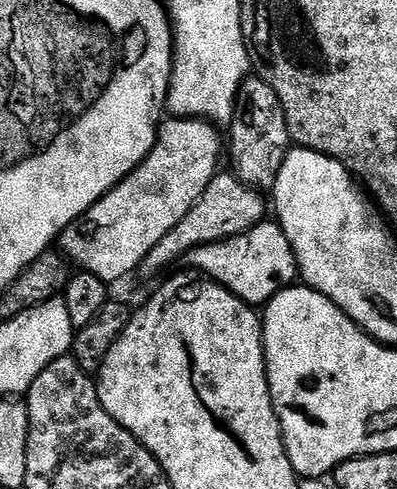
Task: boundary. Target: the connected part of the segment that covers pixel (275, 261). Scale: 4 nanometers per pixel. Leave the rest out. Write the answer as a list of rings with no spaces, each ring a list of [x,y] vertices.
[[[273,220],[260,222],[258,226],[251,228],[247,234],[236,234],[233,238],[228,238],[222,242],[197,246],[187,255],[187,262],[193,265],[190,267],[194,271],[200,272],[206,278],[212,278],[214,282],[218,282],[220,286],[230,290],[236,298],[241,298],[254,308],[264,307],[277,295],[278,290],[284,290],[294,285],[299,278],[291,240],[287,240],[283,228]]]

